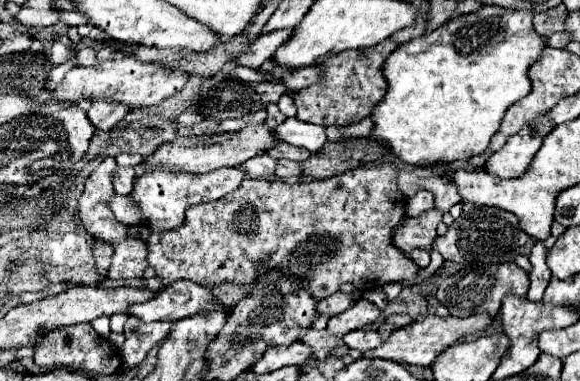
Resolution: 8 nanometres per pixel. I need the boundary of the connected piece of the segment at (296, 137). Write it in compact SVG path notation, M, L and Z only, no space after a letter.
M287 119L285 123L281 123L279 127L273 129L273 135L283 143L289 143L295 147L305 147L311 153L317 153L327 141L323 127L307 125L297 119Z

